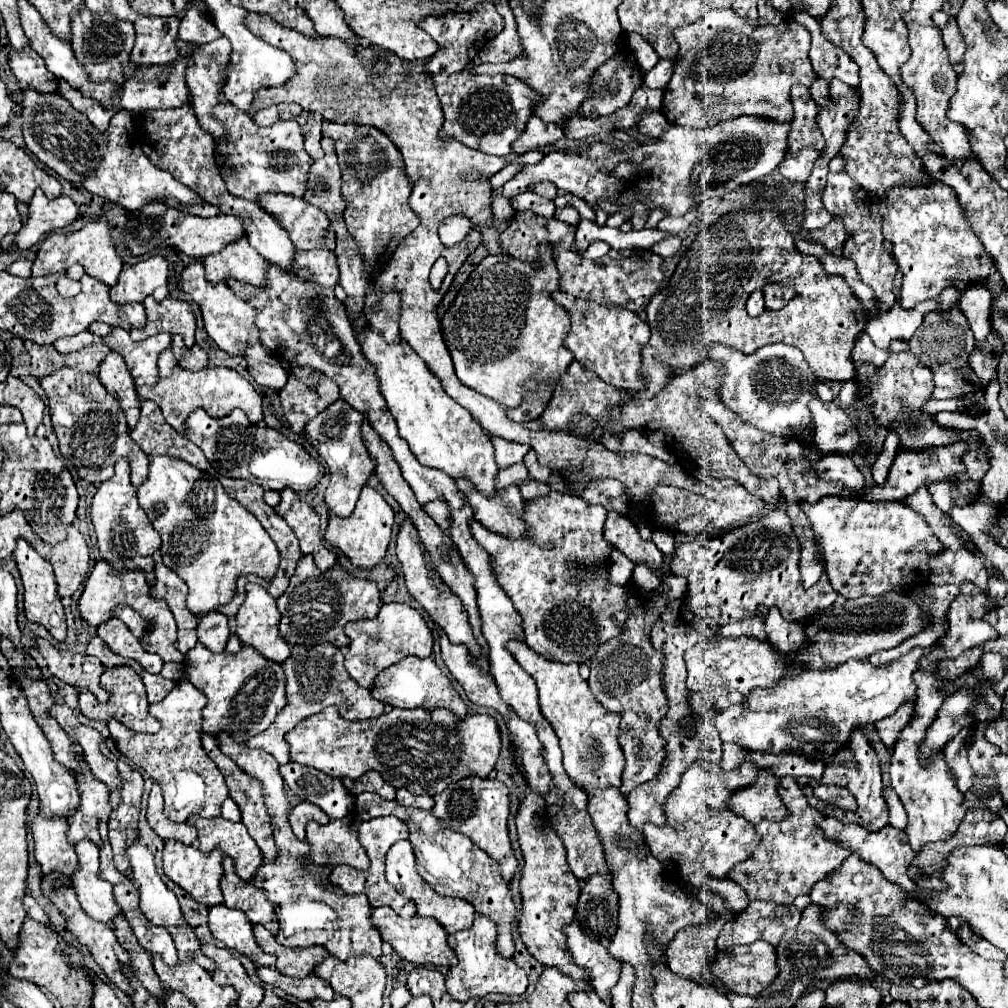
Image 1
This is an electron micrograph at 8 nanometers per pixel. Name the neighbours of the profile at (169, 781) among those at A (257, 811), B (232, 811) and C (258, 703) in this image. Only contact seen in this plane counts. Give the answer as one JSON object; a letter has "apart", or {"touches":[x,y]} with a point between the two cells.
{"A":{"touches":[214,763]},"B":{"touches":[221,805]},"C":{"touches":[204,705]}}

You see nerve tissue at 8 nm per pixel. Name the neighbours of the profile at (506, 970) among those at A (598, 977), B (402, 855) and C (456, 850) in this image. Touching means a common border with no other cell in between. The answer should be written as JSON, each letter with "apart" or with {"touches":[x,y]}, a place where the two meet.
{"A":"apart","B":{"touches":[467,928]},"C":{"touches":[496,934]}}

